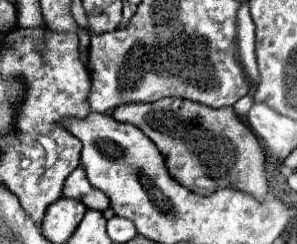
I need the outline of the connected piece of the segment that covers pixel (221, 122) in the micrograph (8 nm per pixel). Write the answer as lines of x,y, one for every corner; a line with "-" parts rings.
161,99
155,103
127,103
117,107
111,115
121,123
131,123
143,129
165,157
169,175
197,195
211,195
219,189
233,187
253,195
257,201
267,197
265,151
253,131
235,115
233,107
211,109
195,101

